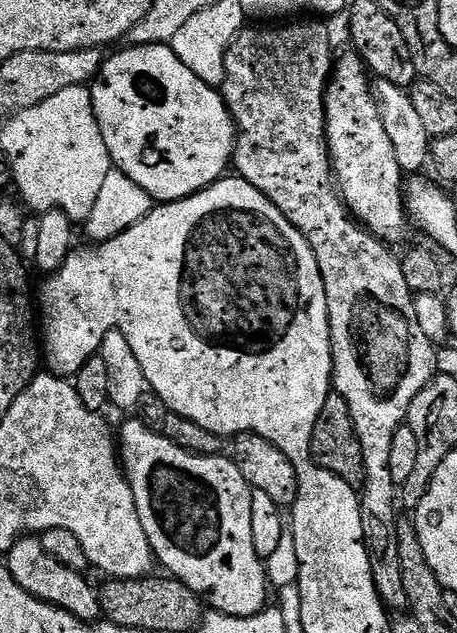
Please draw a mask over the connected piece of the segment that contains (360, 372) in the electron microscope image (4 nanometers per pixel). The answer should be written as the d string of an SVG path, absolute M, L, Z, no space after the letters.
M318 19L307 21L310 22L276 29L245 27L240 30L240 33L232 41L232 46L228 48L222 96L233 121L236 122L236 147L232 151L232 165L235 172L242 179L246 179L246 183L258 187L258 191L262 191L262 195L266 195L266 199L270 199L270 203L274 203L274 207L278 207L278 211L282 211L282 215L286 215L286 219L290 219L290 223L294 223L294 227L298 227L298 231L302 231L306 243L310 243L310 247L314 251L314 259L318 259L318 271L322 271L322 279L326 287L326 307L330 319L332 387L334 392L342 395L342 399L346 399L346 407L350 407L350 419L354 419L354 431L362 443L364 483L360 493L360 510L362 511L362 535L366 543L366 555L370 559L370 575L374 575L374 587L385 606L392 611L395 611L395 609L400 609L396 611L404 611L409 608L409 604L406 586L402 584L402 559L398 559L398 527L396 526L398 520L398 514L396 514L396 505L398 509L398 486L394 483L394 479L390 479L390 446L394 444L394 431L398 431L398 427L408 420L410 403L414 403L418 391L422 391L422 387L426 387L426 383L430 383L436 373L438 349L430 339L426 339L426 334L422 332L422 326L418 324L418 318L414 316L414 295L410 291L410 287L406 287L406 279L402 276L400 257L397 254L392 254L395 252L385 242L379 241L375 235L368 232L349 213L344 198L340 196L337 186L334 184L332 159L328 156L328 136L326 135L326 115L324 114L324 92L328 90L328 82L334 68L334 50L331 47L326 22Z

